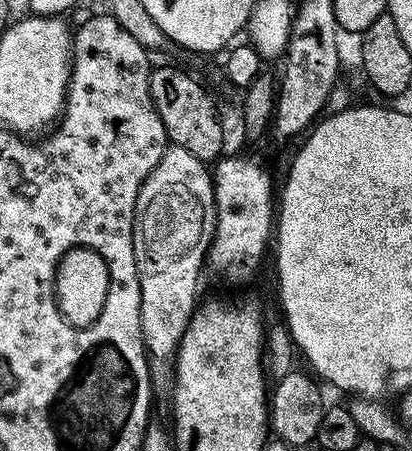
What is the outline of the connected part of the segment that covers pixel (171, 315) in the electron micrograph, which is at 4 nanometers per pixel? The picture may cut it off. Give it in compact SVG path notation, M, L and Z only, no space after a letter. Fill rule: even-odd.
M167 146L156 169L152 169L144 185L140 185L134 210L134 252L140 281L142 341L146 345L150 374L155 388L162 387L165 383L167 386L171 382L172 364L175 362L178 346L199 302L198 278L202 275L202 267L204 271L206 253L210 249L211 241L214 240L215 218L214 181L211 168L196 157L192 157L188 149Z

